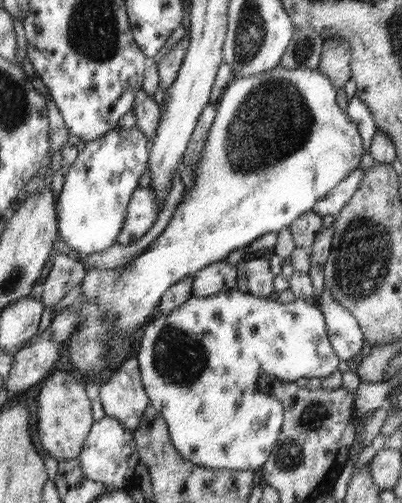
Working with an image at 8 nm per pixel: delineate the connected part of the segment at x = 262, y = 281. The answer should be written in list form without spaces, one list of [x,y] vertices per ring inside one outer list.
[[[262,257],[239,263],[236,270],[236,288],[240,291],[268,297],[274,290],[272,286],[272,280],[275,280],[274,274],[270,270],[269,261],[263,260]]]

